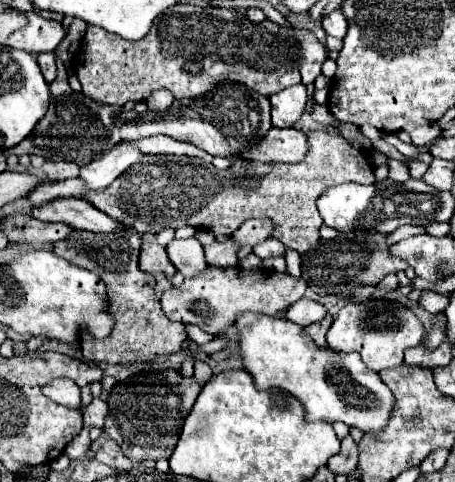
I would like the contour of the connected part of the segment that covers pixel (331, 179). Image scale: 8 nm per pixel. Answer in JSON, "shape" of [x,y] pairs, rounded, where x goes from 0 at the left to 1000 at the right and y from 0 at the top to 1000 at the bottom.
{"shape":[[[686,272],[677,280],[677,317],[659,338],[554,338],[554,334],[532,334],[532,359],[519,359],[510,346],[497,355],[479,355],[466,338],[448,338],[435,326],[391,326],[391,322],[325,322],[316,326],[316,338],[299,338],[299,346],[286,346],[264,363],[246,384],[215,392],[215,396],[189,396],[185,380],[176,367],[145,371],[145,376],[123,376],[123,380],[101,380],[97,388],[84,388],[79,400],[62,405],[75,429],[92,429],[110,421],[114,413],[127,409],[167,409],[202,421],[211,434],[229,438],[246,454],[295,471],[303,483],[321,479],[356,479],[360,471],[391,475],[400,467],[422,467],[422,471],[448,471],[466,475],[470,488],[492,483],[505,488],[514,483],[536,459],[554,450],[593,450],[602,467],[615,479],[602,479],[598,492],[615,496],[629,512],[651,517],[655,525],[673,525],[699,496],[703,496],[703,471],[708,471],[708,450],[699,446],[695,434],[695,413],[699,405],[738,380],[756,376],[782,376],[782,380],[822,380],[822,351],[813,342],[809,322],[796,309],[782,309],[769,301],[752,280],[730,280],[712,272]]]}

